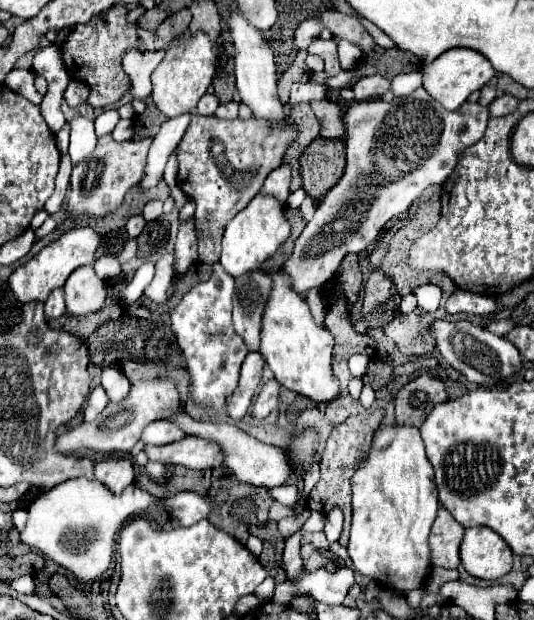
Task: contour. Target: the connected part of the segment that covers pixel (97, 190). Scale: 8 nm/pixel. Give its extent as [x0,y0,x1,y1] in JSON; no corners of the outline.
[68,134,152,216]

